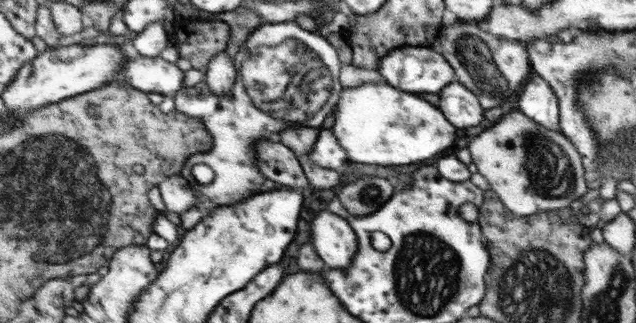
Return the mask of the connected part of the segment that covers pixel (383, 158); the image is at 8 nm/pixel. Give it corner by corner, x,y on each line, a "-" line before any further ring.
365,83
352,89
343,88
339,95
335,122
330,128
337,137
336,141
345,145
345,153
349,153
349,161
353,163
369,163
369,165
411,165
417,161
425,161
435,157
437,153
446,153
447,147
455,139
455,127
447,121
443,111
427,103
425,99
403,93
391,85
383,83

